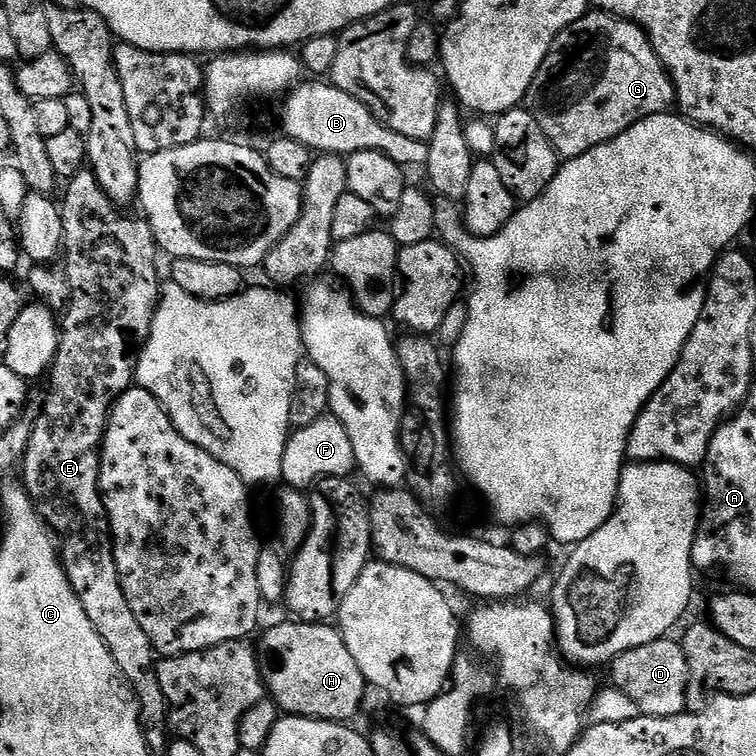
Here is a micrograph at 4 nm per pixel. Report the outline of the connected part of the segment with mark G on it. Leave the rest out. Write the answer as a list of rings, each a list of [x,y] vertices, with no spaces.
[[[599,10],[585,12],[578,22],[554,38],[538,74],[534,74],[530,82],[526,97],[528,112],[538,118],[538,126],[542,126],[546,138],[550,138],[554,150],[564,160],[578,158],[594,150],[594,146],[602,146],[618,138],[618,134],[639,120],[665,115],[675,102],[676,88],[643,28],[620,16],[611,16]]]

